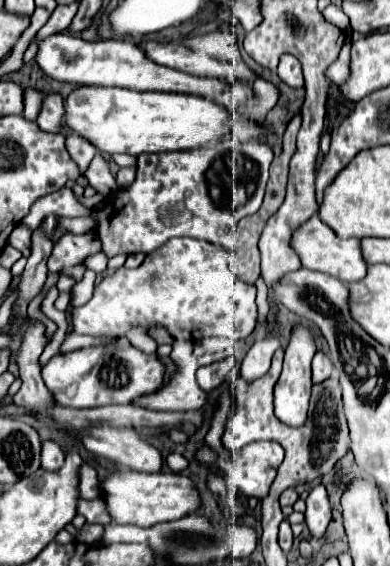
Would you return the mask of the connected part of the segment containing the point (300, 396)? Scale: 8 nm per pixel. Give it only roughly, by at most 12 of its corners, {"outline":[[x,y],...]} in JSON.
{"outline":[[295,325],[275,385],[275,415],[307,419],[313,333]]}

